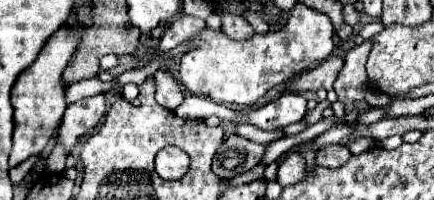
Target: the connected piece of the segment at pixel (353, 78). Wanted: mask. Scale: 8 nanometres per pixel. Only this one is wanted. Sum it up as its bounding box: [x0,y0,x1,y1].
[334,41,370,111]

